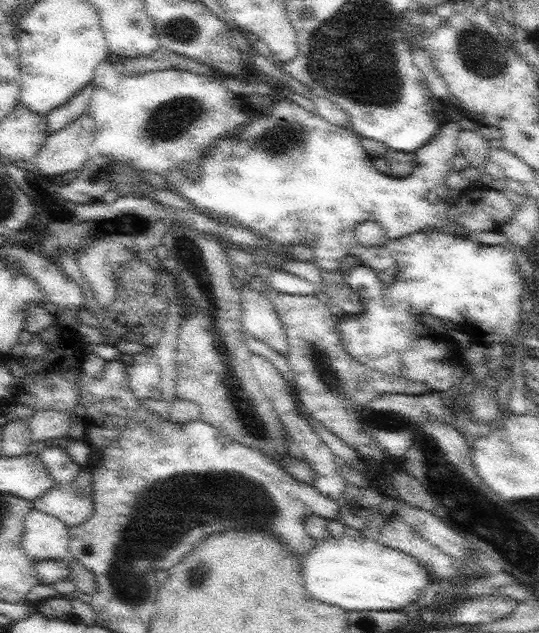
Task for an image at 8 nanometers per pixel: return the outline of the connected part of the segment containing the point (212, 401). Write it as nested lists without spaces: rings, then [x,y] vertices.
[[[178,220],[174,222],[173,228],[168,228],[168,232],[163,238],[163,244],[172,257],[178,261],[176,268],[180,274],[179,279],[182,281],[187,297],[193,301],[193,305],[198,309],[197,312],[185,316],[179,329],[175,358],[176,396],[178,399],[196,402],[196,405],[200,406],[199,419],[223,430],[236,442],[259,448],[265,455],[272,456],[272,458],[276,454],[278,456],[286,454],[286,438],[284,436],[286,436],[287,429],[278,417],[272,401],[260,386],[252,370],[252,363],[250,363],[253,353],[245,342],[245,328],[243,327],[241,310],[242,298],[234,286],[234,266],[227,253],[228,244],[216,234],[210,234],[204,230],[194,230],[188,224],[178,226]]]

